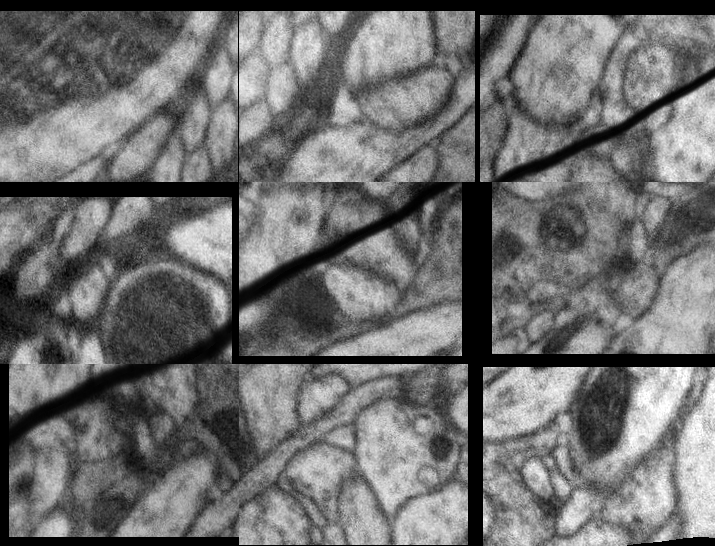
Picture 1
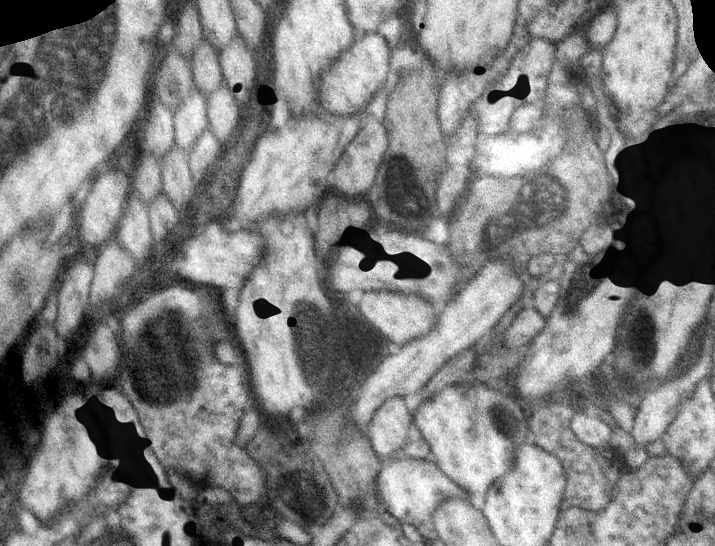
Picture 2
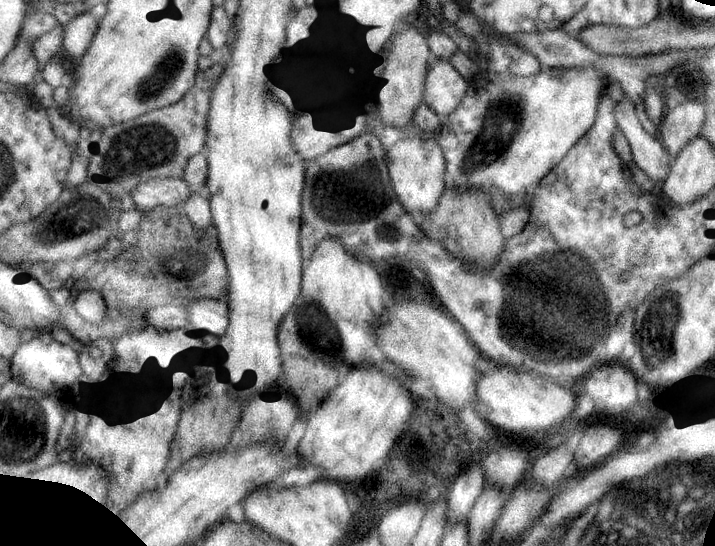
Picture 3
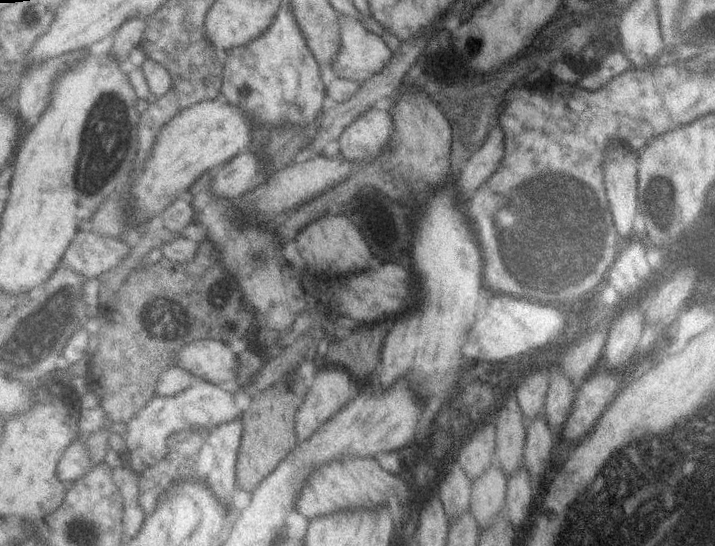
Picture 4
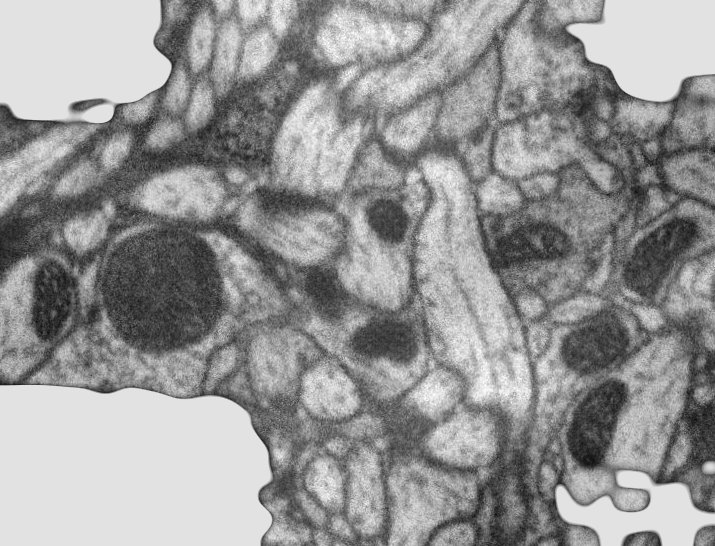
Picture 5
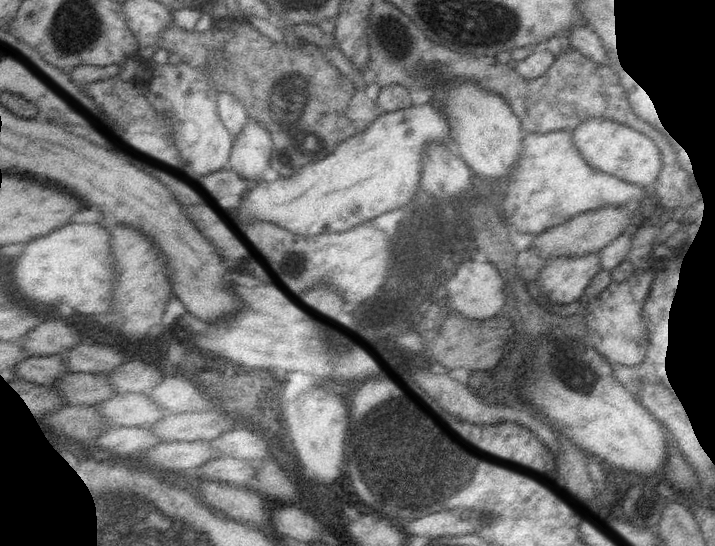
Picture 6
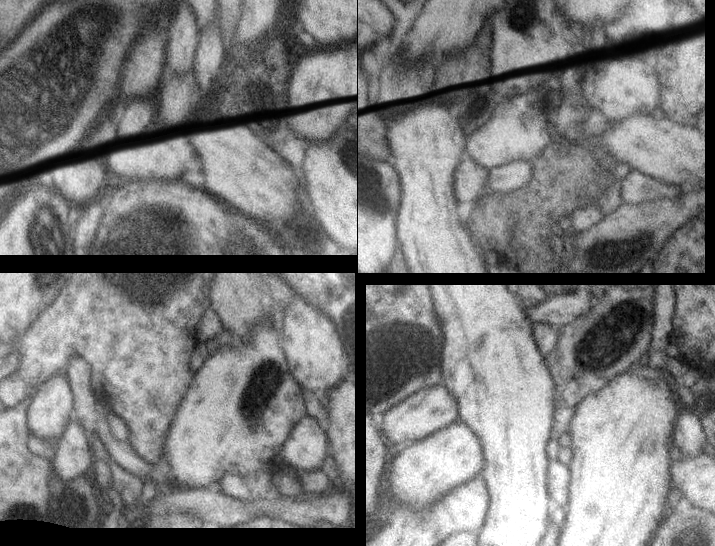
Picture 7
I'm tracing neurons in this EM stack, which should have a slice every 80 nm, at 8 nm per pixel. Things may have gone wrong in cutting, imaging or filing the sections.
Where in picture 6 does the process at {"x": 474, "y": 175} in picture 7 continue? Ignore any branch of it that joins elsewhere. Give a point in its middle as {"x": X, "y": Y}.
{"x": 251, "y": 158}

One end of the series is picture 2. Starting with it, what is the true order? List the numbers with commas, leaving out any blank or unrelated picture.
2, 1, 4, 6, 5, 3, 7

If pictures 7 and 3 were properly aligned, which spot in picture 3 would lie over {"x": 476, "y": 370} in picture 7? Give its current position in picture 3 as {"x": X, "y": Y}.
{"x": 270, "y": 155}

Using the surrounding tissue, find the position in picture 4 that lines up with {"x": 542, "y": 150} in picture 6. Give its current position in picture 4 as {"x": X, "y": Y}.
{"x": 238, "y": 75}

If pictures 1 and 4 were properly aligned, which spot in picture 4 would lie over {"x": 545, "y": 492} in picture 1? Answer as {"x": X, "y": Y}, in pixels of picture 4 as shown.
{"x": 149, "y": 63}

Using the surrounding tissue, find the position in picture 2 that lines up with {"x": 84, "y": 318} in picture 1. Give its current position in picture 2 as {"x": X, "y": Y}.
{"x": 97, "y": 363}

